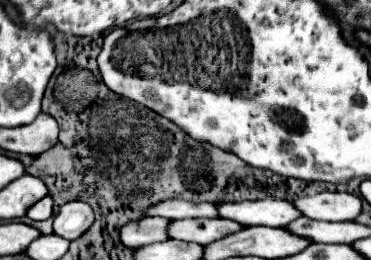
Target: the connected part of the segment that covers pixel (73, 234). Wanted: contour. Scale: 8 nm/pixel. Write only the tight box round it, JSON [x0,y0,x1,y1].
[54,202,94,242]

